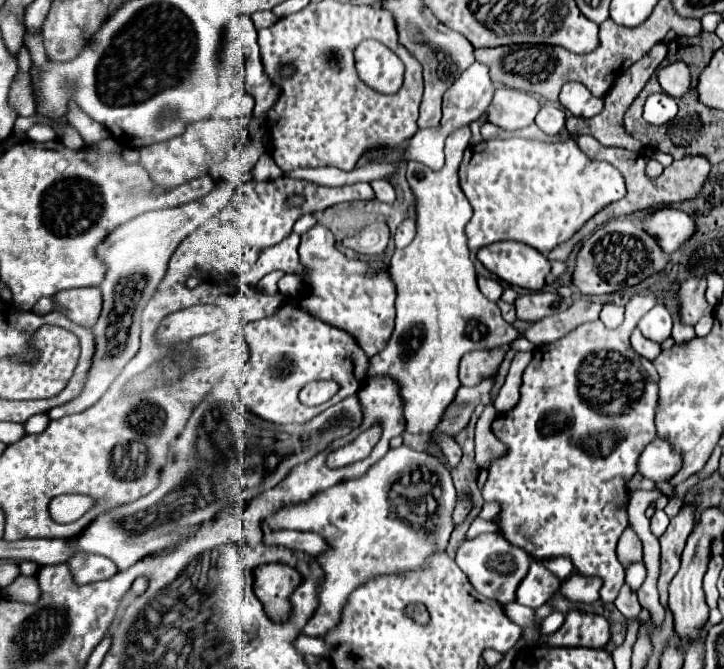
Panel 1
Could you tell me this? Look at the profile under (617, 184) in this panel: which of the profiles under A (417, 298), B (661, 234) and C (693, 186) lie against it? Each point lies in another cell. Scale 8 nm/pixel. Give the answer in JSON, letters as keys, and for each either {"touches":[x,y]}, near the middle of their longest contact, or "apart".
{"A":{"touches":[469,220]},"B":"apart","C":{"touches":[603,206]}}

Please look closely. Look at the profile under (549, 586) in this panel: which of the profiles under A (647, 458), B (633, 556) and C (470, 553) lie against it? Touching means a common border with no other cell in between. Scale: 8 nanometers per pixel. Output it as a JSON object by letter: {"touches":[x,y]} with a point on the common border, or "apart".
{"A":"apart","B":"apart","C":{"touches":[522,579]}}

